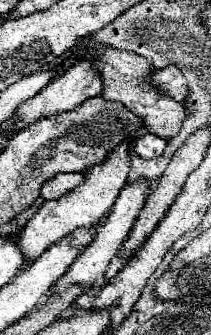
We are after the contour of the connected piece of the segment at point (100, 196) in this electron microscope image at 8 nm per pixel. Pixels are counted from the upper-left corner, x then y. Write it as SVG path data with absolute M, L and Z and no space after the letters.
M129 142L119 144L119 148L115 148L103 164L87 170L85 172L87 182L83 182L83 186L79 186L79 190L65 194L59 200L43 202L43 206L37 210L37 214L25 224L25 228L17 240L27 266L33 264L55 242L71 236L77 228L93 228L97 222L101 222L109 214L119 190L127 182L127 174L129 174L129 152L127 152L127 148L129 148Z

